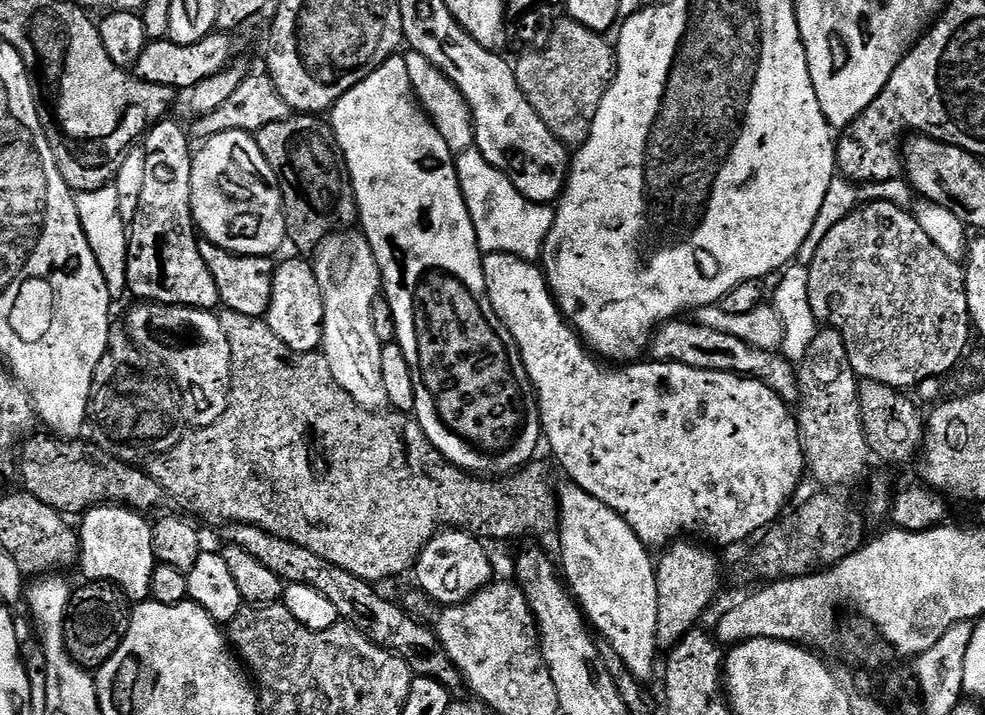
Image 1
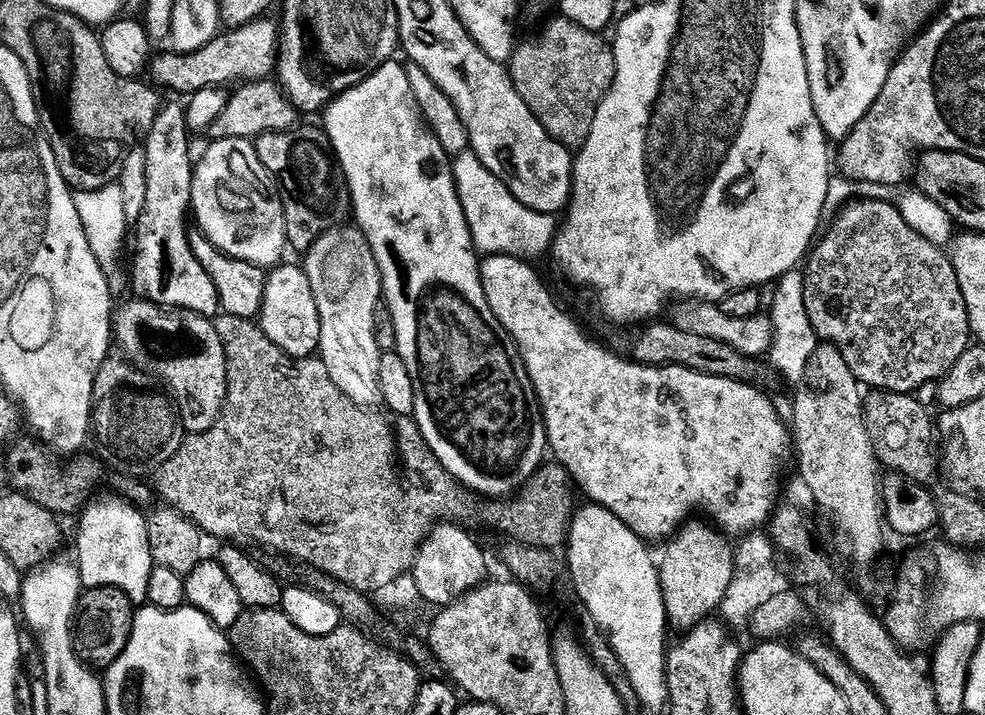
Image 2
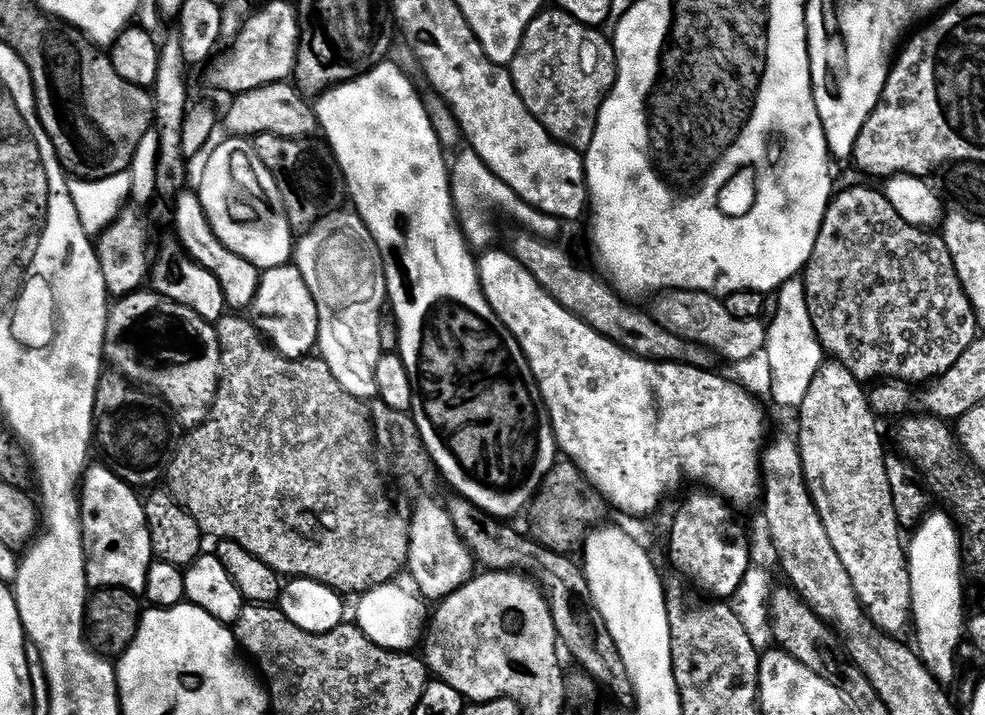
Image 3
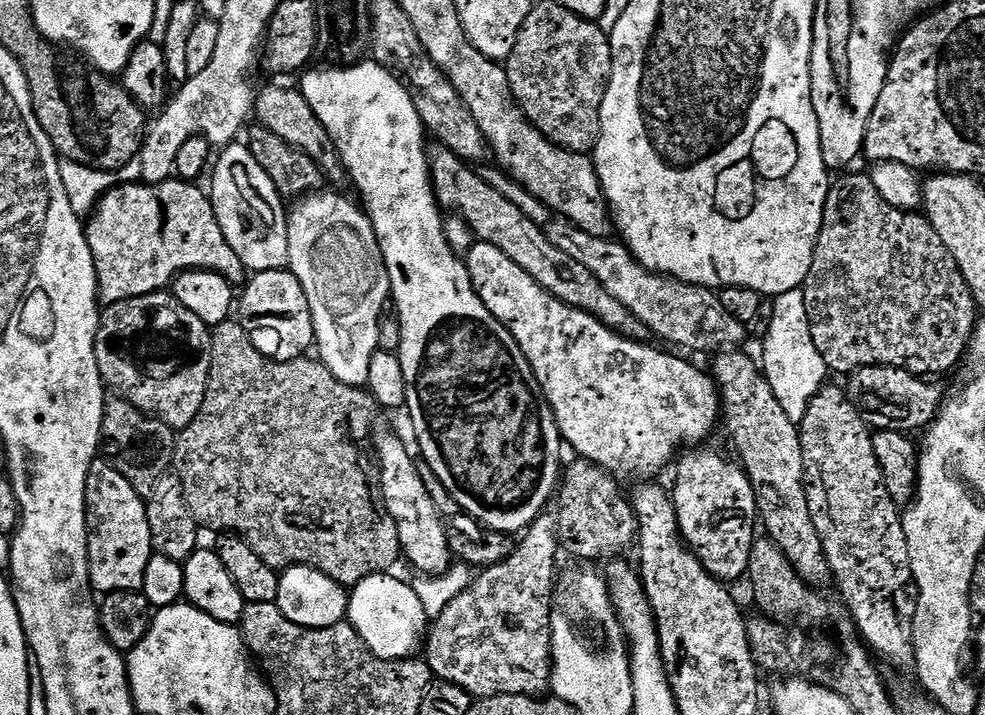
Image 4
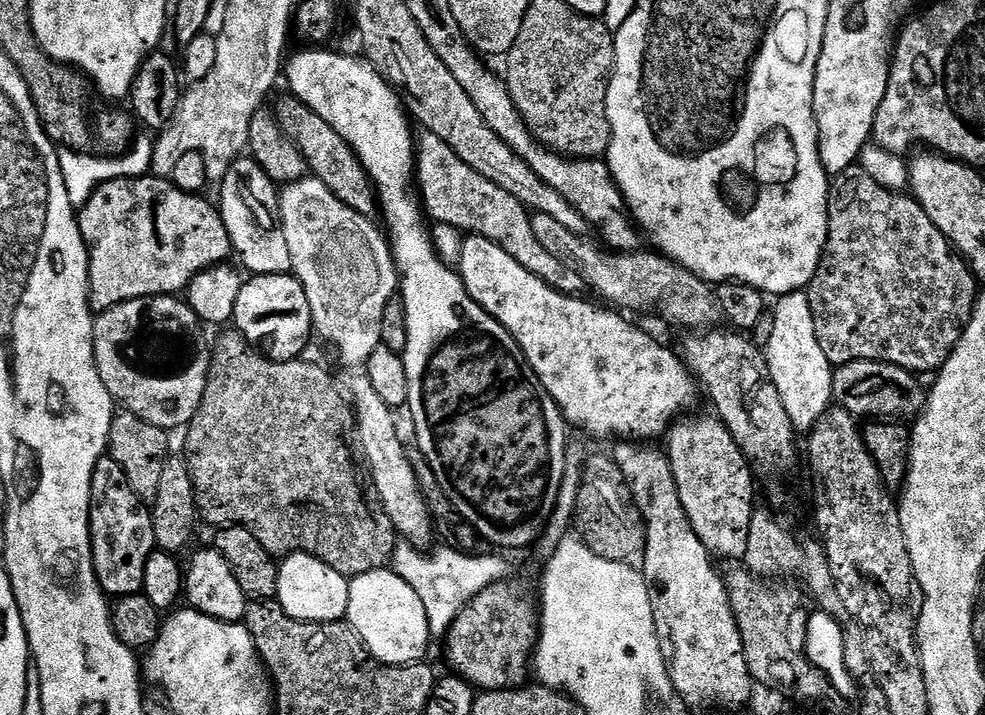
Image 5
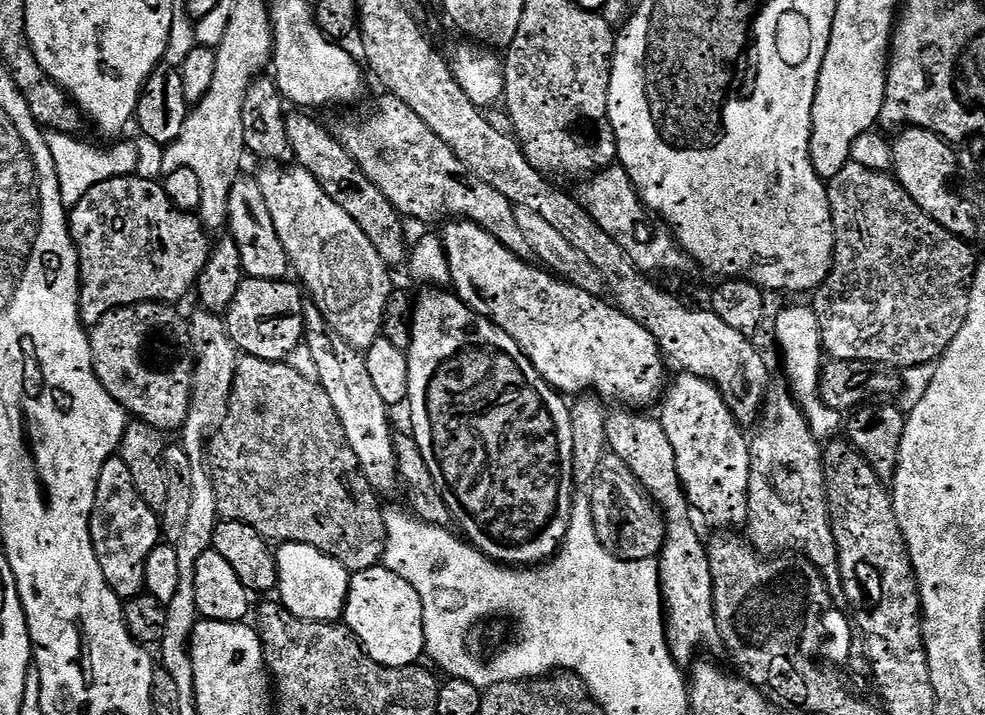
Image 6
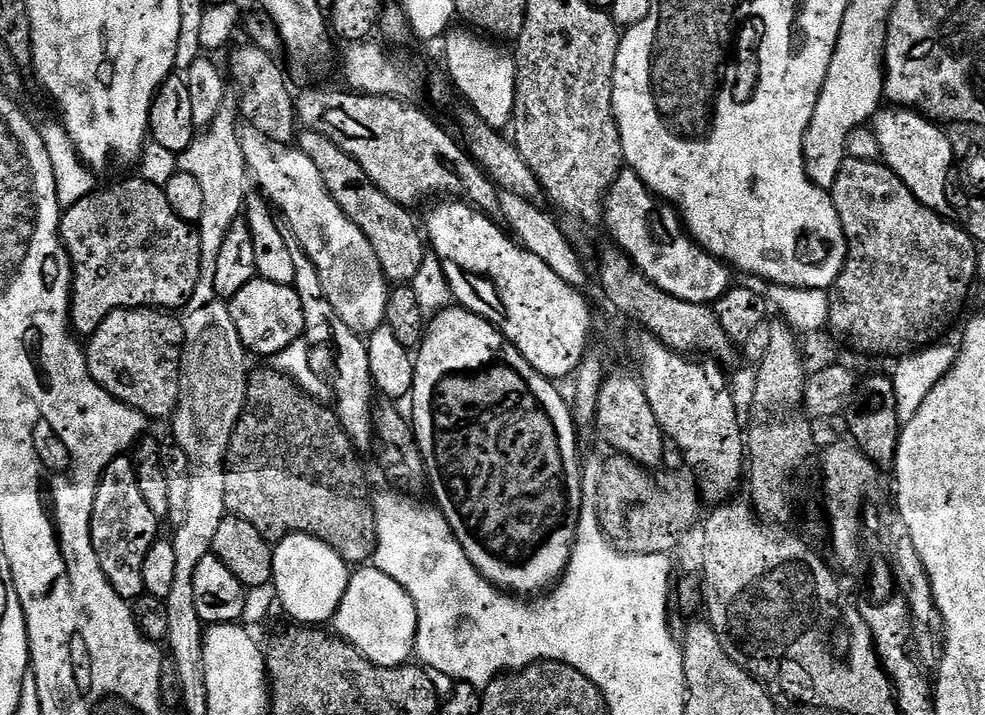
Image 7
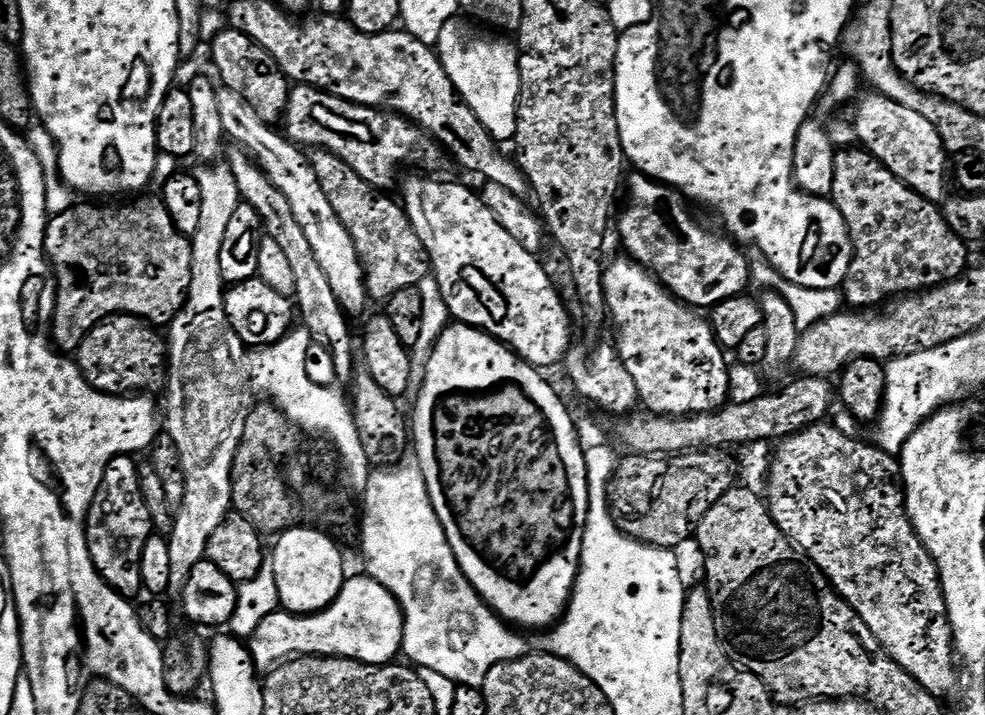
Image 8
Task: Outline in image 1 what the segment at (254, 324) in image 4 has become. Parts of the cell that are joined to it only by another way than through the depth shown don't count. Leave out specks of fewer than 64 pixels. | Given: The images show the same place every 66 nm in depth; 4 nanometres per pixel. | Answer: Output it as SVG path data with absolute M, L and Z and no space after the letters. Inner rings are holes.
M307 259L288 260L277 267L274 290L266 319L270 330L295 352L314 352L324 343L324 310L322 291L318 286L313 265Z

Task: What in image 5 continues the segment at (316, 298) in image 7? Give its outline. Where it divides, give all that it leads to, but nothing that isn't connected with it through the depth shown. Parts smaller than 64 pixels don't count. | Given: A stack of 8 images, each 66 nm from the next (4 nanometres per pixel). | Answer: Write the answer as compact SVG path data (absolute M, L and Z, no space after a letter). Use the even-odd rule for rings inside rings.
M352 374L352 377L345 384L342 384L342 388L350 401L351 411L352 408L356 411L356 440L360 443L360 452L364 455L365 462L368 463L368 472L372 475L372 484L376 487L375 499L379 500L380 505L384 508L384 513L390 518L392 527L407 543L428 546L432 538L434 539L433 516L428 511L428 502L424 493L420 491L420 483L416 478L413 461L410 456L408 460L404 444L400 441L400 428L396 425L397 413L390 406L386 406L386 402L382 402L382 398L378 398L378 393L374 391L374 386L370 386L367 375Z

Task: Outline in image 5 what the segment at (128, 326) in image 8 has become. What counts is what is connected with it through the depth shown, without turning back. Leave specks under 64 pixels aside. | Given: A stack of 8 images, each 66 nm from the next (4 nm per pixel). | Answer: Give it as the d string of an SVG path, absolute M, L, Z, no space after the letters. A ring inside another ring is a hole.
M175 295L147 296L123 300L118 306L99 313L92 325L94 358L98 374L110 390L113 401L123 411L138 414L142 422L165 430L187 429L198 414L208 385L208 372L212 369L213 349L204 337L205 325L193 308Z

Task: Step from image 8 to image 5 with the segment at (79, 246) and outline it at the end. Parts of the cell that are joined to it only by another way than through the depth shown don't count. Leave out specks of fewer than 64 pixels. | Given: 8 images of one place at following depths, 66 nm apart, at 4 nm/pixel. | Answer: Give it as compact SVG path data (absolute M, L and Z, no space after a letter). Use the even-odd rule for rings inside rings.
M147 174L138 177L126 177L124 179L106 181L99 188L96 188L84 204L79 209L78 219L80 222L80 233L84 239L84 244L88 248L88 302L92 305L93 313L99 314L110 310L114 306L121 304L123 300L133 300L134 298L146 298L147 296L170 296L180 294L187 289L188 284L200 272L207 272L215 269L229 255L233 255L234 249L232 239L224 225L224 219L220 217L215 203L207 204L205 197L200 194L183 192L178 190L178 186L173 184L171 179L155 174Z

